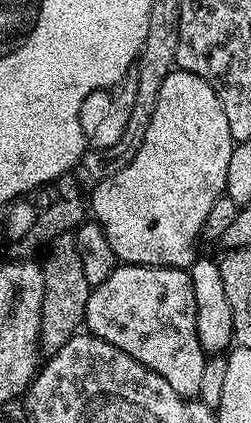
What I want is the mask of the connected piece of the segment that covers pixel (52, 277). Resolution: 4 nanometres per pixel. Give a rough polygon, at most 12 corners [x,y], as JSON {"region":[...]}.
{"region":[[77,238],[44,249],[41,342],[54,356],[82,331],[91,285]]}

